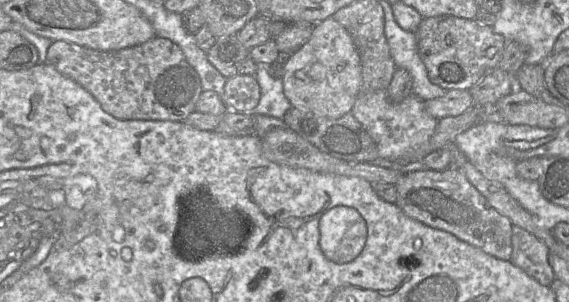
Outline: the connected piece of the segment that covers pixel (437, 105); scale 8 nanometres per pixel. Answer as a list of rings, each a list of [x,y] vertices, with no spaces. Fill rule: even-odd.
[[[448,90],[444,96],[424,102],[426,111],[437,120],[458,116],[474,106],[469,90]]]

